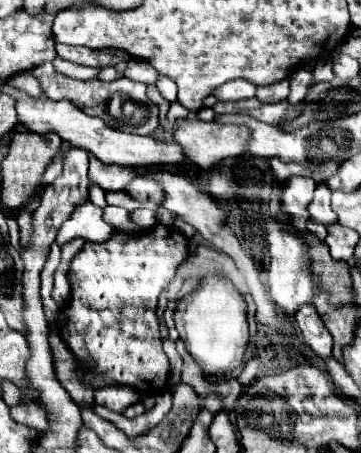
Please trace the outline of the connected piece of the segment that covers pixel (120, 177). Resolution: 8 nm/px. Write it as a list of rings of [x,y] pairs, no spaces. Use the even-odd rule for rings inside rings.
[[[89,155],[89,181],[91,185],[99,185],[103,191],[123,191],[125,185],[137,177],[137,169],[133,167],[119,167],[119,165],[105,165],[95,155]]]

